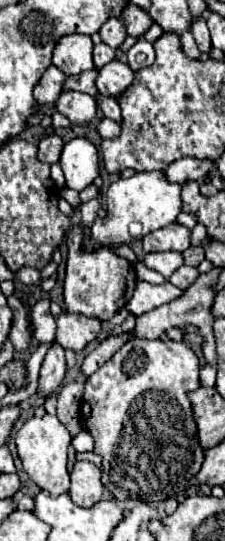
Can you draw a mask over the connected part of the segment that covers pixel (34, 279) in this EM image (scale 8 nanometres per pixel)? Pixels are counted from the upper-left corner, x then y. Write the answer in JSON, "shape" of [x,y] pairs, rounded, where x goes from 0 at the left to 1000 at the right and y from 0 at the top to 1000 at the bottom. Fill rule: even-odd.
{"shape":[[[98,494],[98,497],[71,505],[71,512],[80,512],[107,527],[124,527],[124,530],[151,530],[151,527],[178,527],[178,523],[187,523],[187,508],[178,508],[178,501],[151,497],[151,494]]]}

